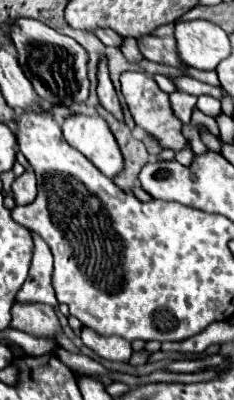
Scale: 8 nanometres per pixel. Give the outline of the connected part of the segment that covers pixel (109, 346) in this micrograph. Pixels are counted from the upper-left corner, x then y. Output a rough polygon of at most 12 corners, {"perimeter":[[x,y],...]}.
{"perimeter":[[82,329],[82,343],[108,361],[128,361],[122,337]]}

